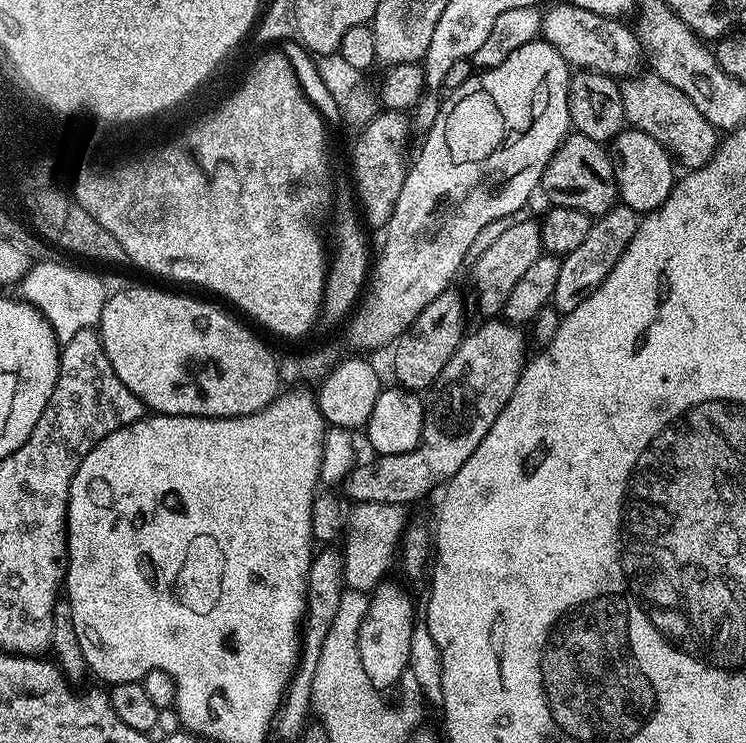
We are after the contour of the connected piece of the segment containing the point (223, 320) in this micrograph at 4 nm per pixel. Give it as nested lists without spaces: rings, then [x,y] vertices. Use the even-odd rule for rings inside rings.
[[[124,288],[121,292],[113,291],[102,307],[98,331],[106,358],[110,358],[110,366],[114,366],[114,374],[118,374],[124,385],[143,402],[145,409],[153,413],[162,416],[249,416],[262,410],[271,400],[281,395],[282,383],[277,357],[272,357],[271,350],[250,329],[243,328],[234,317],[227,316],[222,309],[215,308],[204,300],[195,300],[192,296],[179,296],[176,292],[163,292],[160,288]]]

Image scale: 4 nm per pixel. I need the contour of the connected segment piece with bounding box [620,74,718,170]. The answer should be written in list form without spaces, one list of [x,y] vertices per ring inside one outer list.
[[[637,74],[620,84],[625,121],[631,127],[650,134],[654,142],[658,142],[674,157],[681,169],[706,166],[718,147],[717,128],[701,114],[694,102],[690,102],[690,98],[686,98],[686,94],[682,94],[682,90],[670,86],[670,82],[654,74],[644,75]]]

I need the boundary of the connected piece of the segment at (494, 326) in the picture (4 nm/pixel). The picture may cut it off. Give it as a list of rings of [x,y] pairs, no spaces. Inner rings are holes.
[[[488,318],[483,323],[481,328],[474,332],[469,331],[465,335],[458,350],[454,350],[450,362],[442,366],[442,374],[438,374],[434,391],[431,393],[432,404],[430,400],[424,413],[424,433],[420,435],[420,444],[406,454],[376,456],[369,464],[357,463],[342,483],[342,489],[350,501],[357,504],[409,506],[408,504],[414,503],[415,500],[422,499],[431,488],[439,489],[441,485],[451,480],[453,474],[464,465],[466,458],[470,458],[470,454],[478,450],[482,438],[486,438],[490,426],[494,426],[494,418],[498,418],[506,402],[510,402],[510,394],[514,394],[514,386],[518,386],[518,378],[524,373],[526,357],[529,355],[529,341],[526,339],[523,327],[510,324],[503,318]]]

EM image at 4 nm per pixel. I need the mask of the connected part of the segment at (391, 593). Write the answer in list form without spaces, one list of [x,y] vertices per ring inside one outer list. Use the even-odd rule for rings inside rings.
[[[381,582],[371,593],[365,620],[358,630],[358,653],[362,667],[373,686],[386,690],[400,680],[400,675],[408,672],[410,658],[410,638],[416,625],[418,613],[412,609],[412,600],[400,584]]]

